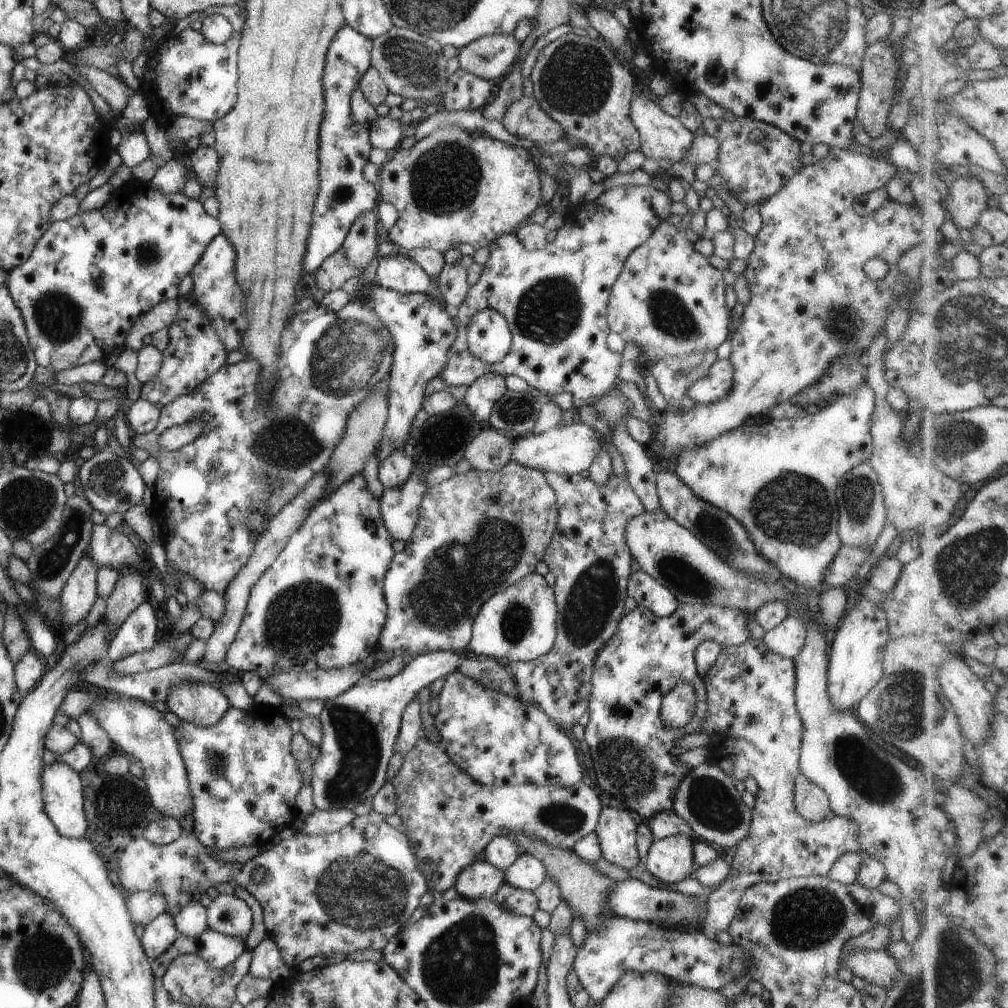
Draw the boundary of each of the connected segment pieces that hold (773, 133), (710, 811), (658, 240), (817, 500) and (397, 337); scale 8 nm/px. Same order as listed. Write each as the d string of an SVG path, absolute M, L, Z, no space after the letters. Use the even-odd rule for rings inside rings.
M742 117L730 121L706 118L703 120L703 126L706 133L714 136L720 144L718 157L713 165L715 174L722 177L722 187L730 193L739 194L739 201L744 208L747 204L760 206L764 200L772 198L803 168L802 144L776 126Z
M707 760L691 768L674 792L671 810L692 828L697 838L702 838L706 843L718 844L724 849L738 847L744 838L748 838L754 811L744 803L743 794L738 792L735 782L724 774L720 766Z
M669 220L663 221L656 230L654 230L652 236L642 244L639 248L634 250L629 258L624 262L624 268L620 272L620 276L616 280L613 286L610 302L608 304L608 324L610 324L610 331L620 334L624 341L634 342L638 348L640 348L641 355L639 356L639 363L652 366L658 359L667 358L668 356L678 356L678 354L691 354L696 352L705 352L706 350L714 350L730 338L732 333L732 311L728 309L726 305L726 289L727 286L724 282L724 272L717 270L714 266L710 265L708 258L702 256L694 250L694 245L686 236L684 232L684 225L675 226L671 224Z
M862 382L854 392L844 394L804 418L768 420L762 424L750 421L718 434L714 440L694 448L684 448L676 460L675 474L702 500L738 520L752 540L756 552L776 566L784 578L804 588L817 590L822 578L841 548L838 538L839 507L836 490L840 478L853 467L868 462L872 455L870 422L876 406L876 392Z
M375 284L368 292L370 295L366 299L367 303L394 340L387 422L376 448L376 457L380 464L388 454L396 452L396 448L403 448L412 430L412 422L418 410L423 408L426 385L433 378L437 378L446 366L446 354L456 342L456 322L445 307L442 308L438 302L430 300L426 293L403 294Z

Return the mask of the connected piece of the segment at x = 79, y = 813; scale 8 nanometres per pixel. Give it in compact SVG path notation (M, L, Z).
M56 759L50 766L43 766L42 788L44 788L44 810L48 818L54 822L58 832L67 838L81 838L88 828L86 816L84 816L84 802L88 800L84 797L82 782L78 773L74 772L68 764Z

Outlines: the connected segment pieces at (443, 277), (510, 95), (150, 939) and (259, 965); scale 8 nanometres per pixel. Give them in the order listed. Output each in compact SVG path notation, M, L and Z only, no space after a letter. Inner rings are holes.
M460 263L445 264L436 281L447 305L460 306L471 288L467 282L467 268Z
M519 61L514 64L514 68L508 71L508 76L504 78L504 82L500 84L500 90L496 94L496 98L492 100L492 104L486 106L486 109L482 112L482 115L486 120L496 120L500 122L506 114L506 110L516 100L520 100L523 96L523 78L521 74L521 68L523 64Z
M168 912L156 916L152 922L144 927L142 934L141 942L146 956L154 961L174 944L178 936L175 916L170 916Z
M265 936L252 950L249 972L254 978L268 978L276 982L280 978L288 978L290 974L294 974L294 970L284 964L276 942L270 936Z

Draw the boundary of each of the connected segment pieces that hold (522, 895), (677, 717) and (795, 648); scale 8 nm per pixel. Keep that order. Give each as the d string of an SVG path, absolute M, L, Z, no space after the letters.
M507 883L502 884L492 898L498 906L502 906L502 910L508 910L520 917L532 917L539 909L535 892L514 888Z
M680 682L664 696L661 708L662 720L672 728L686 726L694 717L695 706L696 696L692 684Z
M790 614L766 631L763 640L772 653L795 660L806 644L806 626L798 616Z

